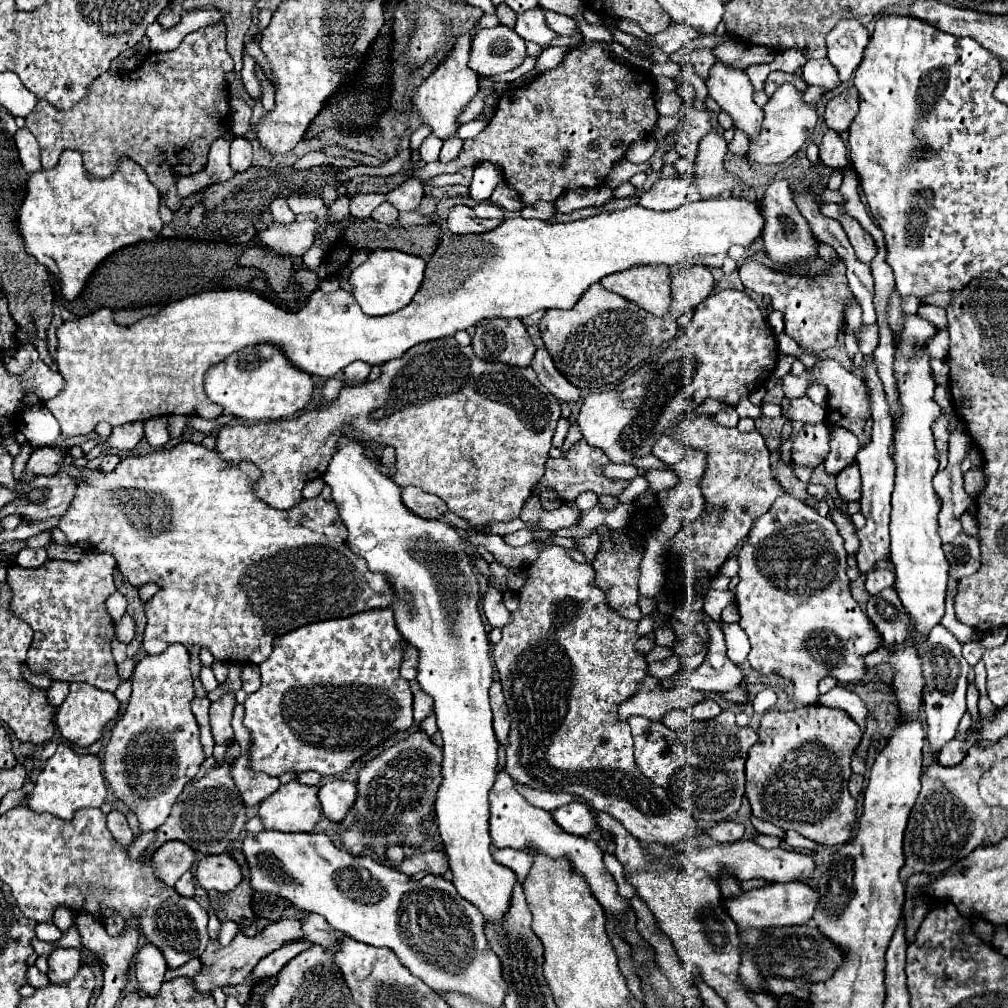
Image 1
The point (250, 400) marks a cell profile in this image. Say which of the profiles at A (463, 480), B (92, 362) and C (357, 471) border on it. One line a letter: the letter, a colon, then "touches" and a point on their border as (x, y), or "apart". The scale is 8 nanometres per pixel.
A: touches (281, 418)
B: touches (245, 348)
C: apart

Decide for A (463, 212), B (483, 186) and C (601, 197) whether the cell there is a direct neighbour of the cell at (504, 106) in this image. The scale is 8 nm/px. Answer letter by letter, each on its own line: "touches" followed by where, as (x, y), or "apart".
A: apart
B: touches (493, 164)
C: touches (579, 188)

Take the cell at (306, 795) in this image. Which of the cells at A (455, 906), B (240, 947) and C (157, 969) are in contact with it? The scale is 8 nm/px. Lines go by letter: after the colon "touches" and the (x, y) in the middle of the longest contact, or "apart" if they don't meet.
A: touches (287, 831)
B: apart
C: apart

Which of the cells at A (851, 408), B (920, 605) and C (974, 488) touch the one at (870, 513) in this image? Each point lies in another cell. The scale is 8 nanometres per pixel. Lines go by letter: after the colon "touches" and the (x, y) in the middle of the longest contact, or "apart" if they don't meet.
A: touches (866, 394)
B: touches (891, 506)
C: apart

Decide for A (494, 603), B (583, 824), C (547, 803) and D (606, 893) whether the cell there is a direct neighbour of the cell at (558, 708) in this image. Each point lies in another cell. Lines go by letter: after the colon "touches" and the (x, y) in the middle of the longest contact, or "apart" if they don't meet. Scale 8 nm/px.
A: touches (508, 623)
B: touches (587, 803)
C: touches (546, 791)
D: touches (509, 775)

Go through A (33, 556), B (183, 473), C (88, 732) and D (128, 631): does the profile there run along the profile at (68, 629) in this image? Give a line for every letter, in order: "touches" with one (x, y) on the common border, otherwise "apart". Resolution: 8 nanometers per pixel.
A: touches (29, 568)
B: touches (104, 552)
C: touches (93, 685)
D: touches (113, 629)

